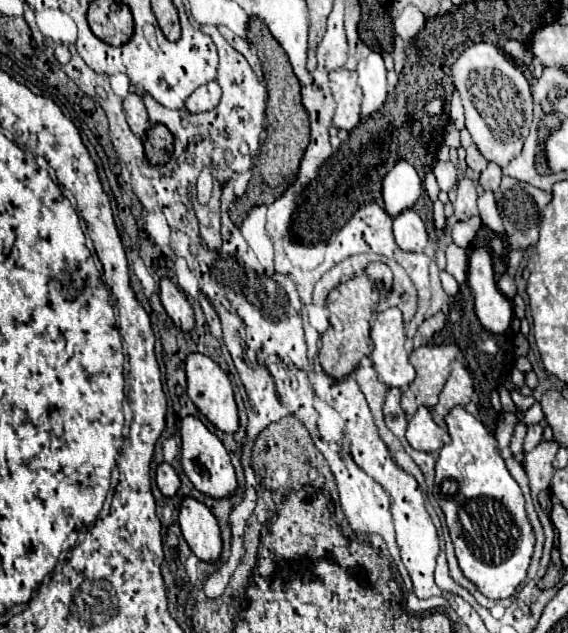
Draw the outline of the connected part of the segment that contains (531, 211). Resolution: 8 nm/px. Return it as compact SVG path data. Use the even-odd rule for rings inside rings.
M502 177L500 189L494 195L496 195L498 211L500 211L500 215L504 219L504 225L506 225L508 249L518 249L518 247L528 249L528 247L532 247L536 243L536 239L538 239L542 209L552 201L552 195L538 189L538 187L532 187L528 183L512 179L512 177Z

